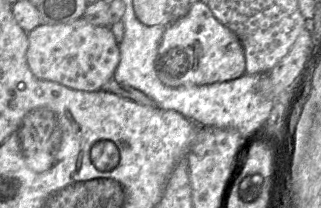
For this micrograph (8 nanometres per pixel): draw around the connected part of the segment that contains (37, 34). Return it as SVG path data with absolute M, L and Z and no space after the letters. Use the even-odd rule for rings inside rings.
M82 17L69 23L40 24L28 33L27 63L32 73L41 80L57 82L75 90L97 91L113 78L119 61L119 44L110 27L94 26Z

